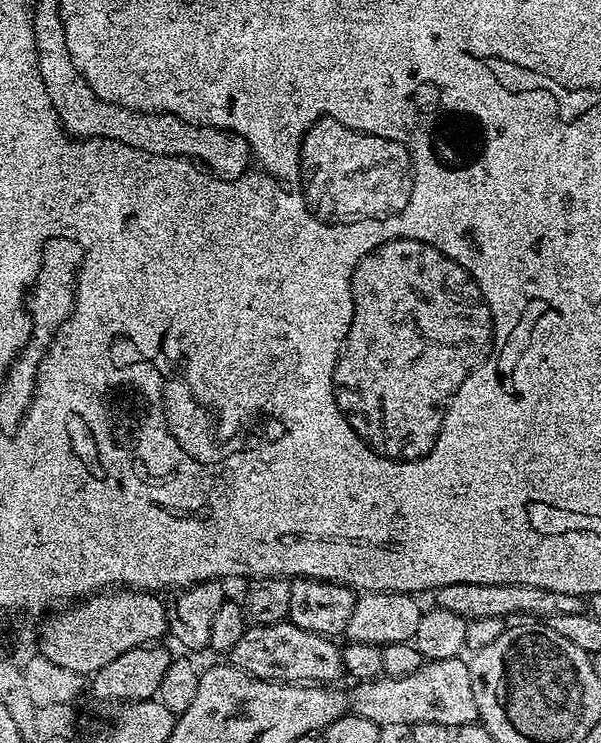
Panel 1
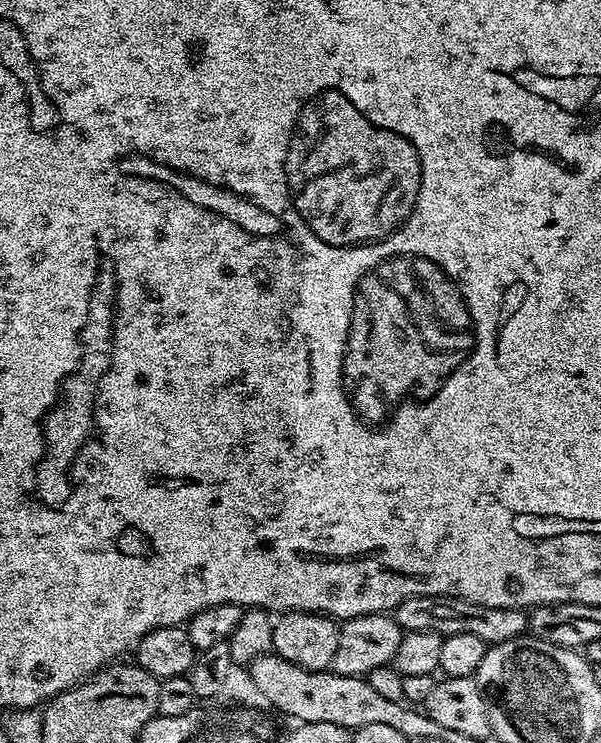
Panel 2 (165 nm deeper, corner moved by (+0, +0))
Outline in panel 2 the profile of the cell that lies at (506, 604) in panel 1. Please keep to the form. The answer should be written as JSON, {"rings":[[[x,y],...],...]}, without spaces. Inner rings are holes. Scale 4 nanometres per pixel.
{"rings":[[[415,596],[406,598],[394,610],[396,620],[404,632],[439,632],[441,637],[454,634],[478,634],[491,646],[525,635],[530,628],[530,616],[522,608],[495,608],[482,606],[457,596]]]}

